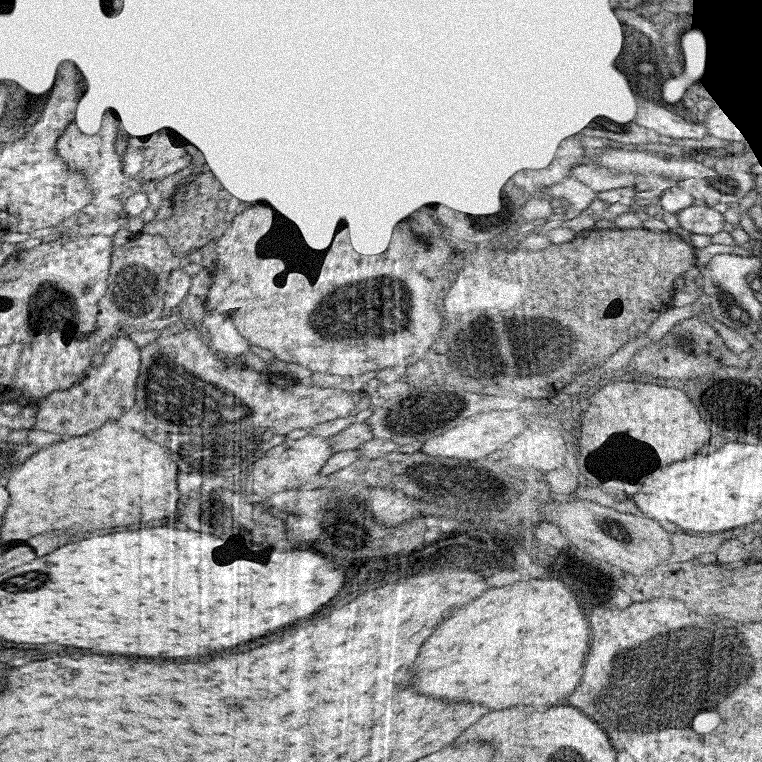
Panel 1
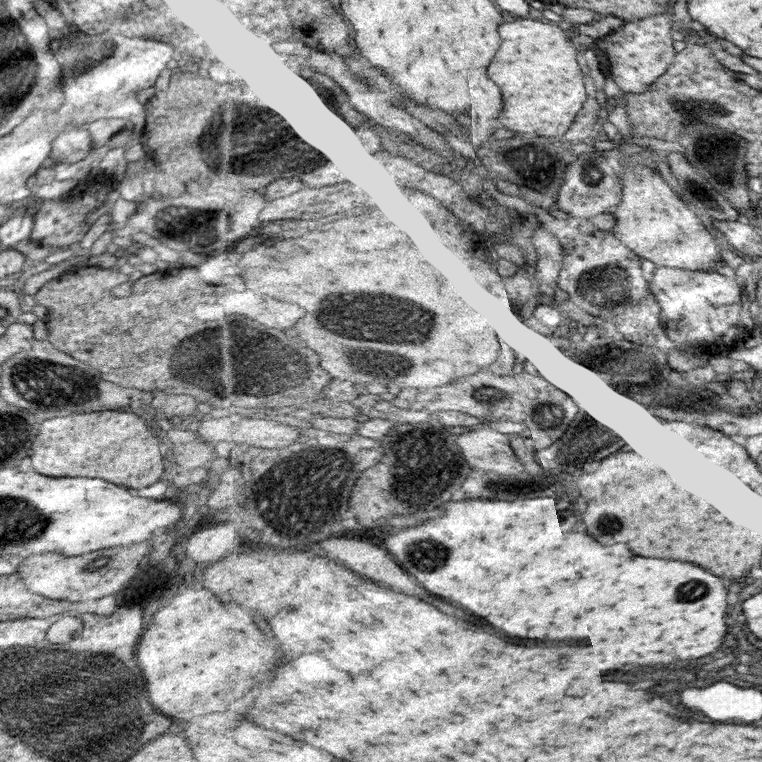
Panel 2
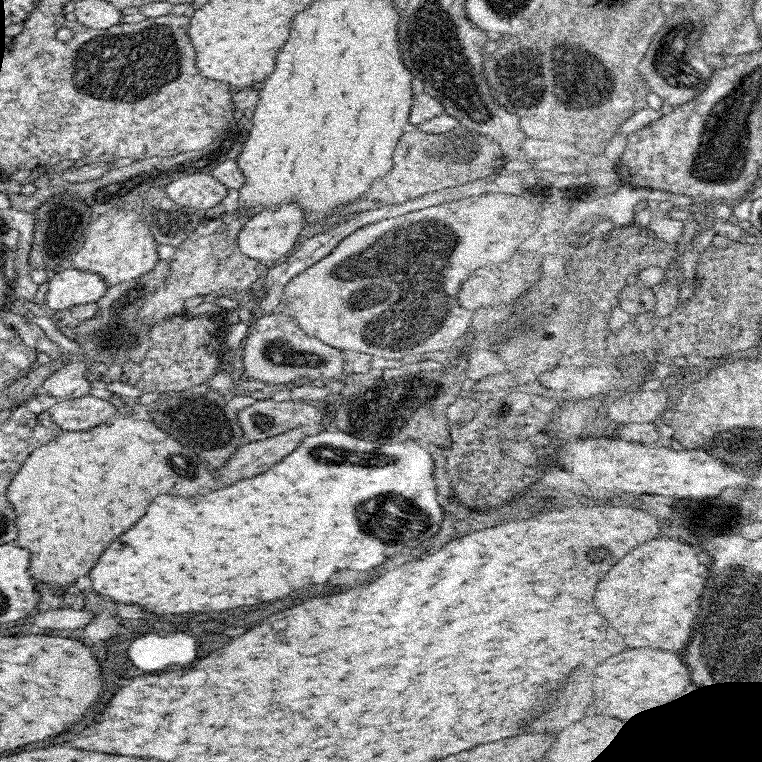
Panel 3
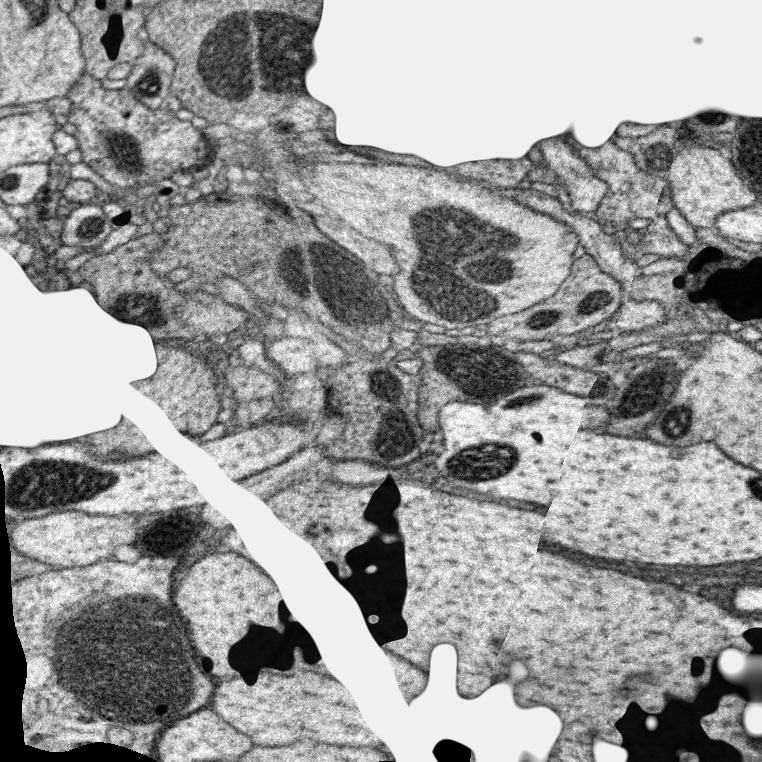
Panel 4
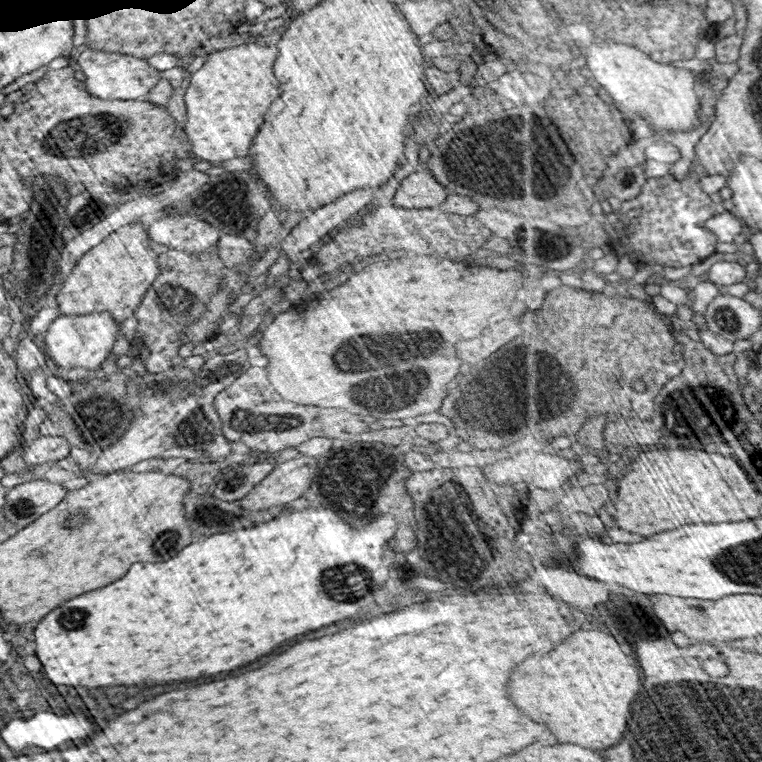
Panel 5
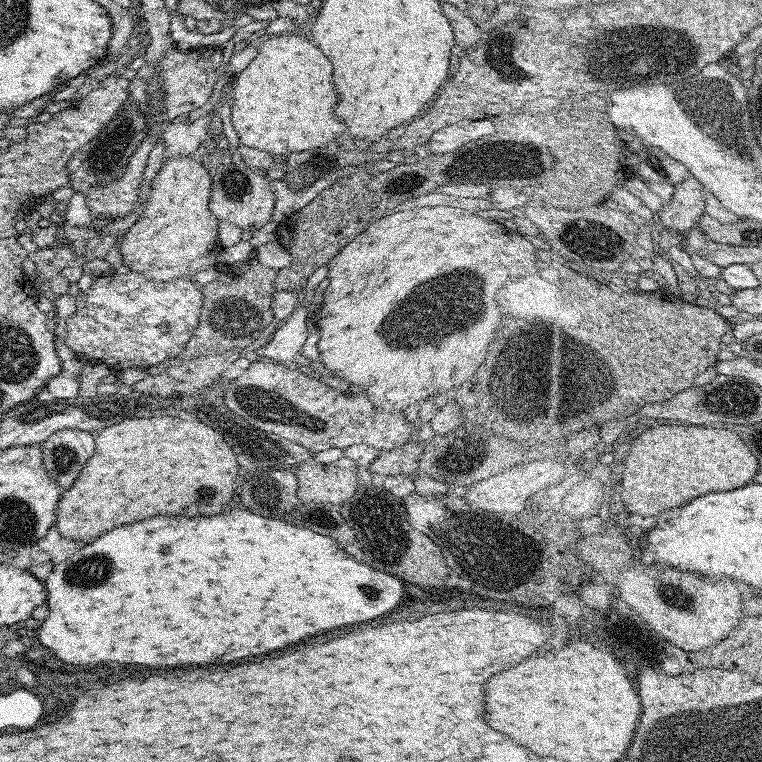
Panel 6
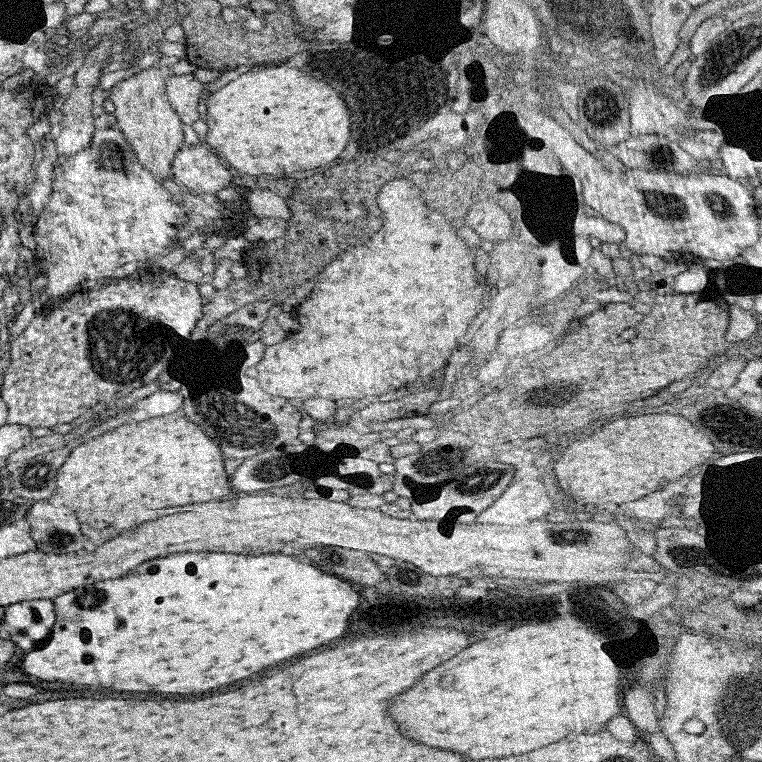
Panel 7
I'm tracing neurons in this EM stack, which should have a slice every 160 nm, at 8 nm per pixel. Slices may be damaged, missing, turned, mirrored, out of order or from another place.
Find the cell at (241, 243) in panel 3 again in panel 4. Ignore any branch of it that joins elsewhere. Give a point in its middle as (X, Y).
(588, 194)

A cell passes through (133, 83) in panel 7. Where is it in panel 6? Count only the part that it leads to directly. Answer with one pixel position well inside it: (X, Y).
(177, 237)

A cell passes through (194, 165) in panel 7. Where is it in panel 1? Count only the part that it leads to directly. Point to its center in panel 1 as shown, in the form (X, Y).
(151, 157)

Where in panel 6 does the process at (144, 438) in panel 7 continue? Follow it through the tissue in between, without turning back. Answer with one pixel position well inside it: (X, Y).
(174, 464)

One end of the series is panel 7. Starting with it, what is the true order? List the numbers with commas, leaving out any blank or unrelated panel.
7, 1, 6, 2, 5, 4, 3

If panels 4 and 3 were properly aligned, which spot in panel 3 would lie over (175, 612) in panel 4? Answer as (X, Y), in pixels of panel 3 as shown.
(696, 591)

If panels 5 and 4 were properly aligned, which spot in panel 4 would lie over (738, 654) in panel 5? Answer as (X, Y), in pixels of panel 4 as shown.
(80, 575)

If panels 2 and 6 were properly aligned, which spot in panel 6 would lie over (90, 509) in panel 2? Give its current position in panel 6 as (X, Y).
(709, 532)

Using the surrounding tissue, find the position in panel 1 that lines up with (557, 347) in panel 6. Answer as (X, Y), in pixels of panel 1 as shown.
(501, 330)

